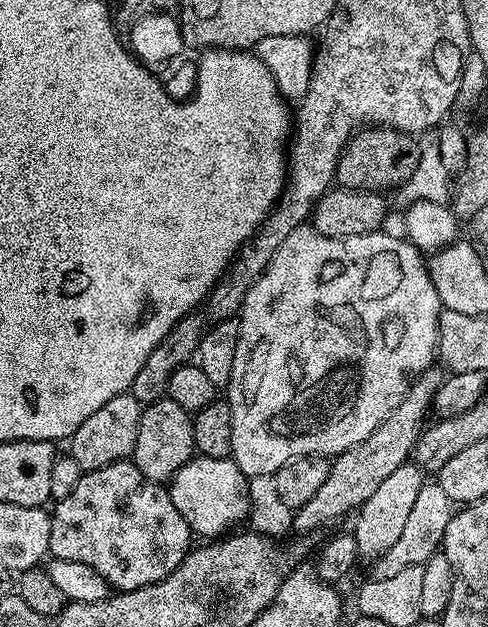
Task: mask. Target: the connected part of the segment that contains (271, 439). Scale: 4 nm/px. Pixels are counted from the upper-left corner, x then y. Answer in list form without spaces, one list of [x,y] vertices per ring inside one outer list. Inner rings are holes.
[[[310,224],[294,228],[294,232],[290,232],[286,240],[282,240],[282,248],[274,252],[254,288],[246,292],[246,300],[238,315],[238,348],[234,352],[234,372],[226,387],[226,401],[230,408],[230,456],[249,479],[256,480],[263,474],[275,475],[282,464],[293,458],[307,458],[310,454],[335,456],[346,452],[346,448],[354,448],[354,444],[362,444],[362,440],[366,440],[366,436],[370,436],[374,428],[378,428],[378,424],[382,424],[382,420],[386,420],[386,416],[390,416],[390,412],[398,408],[409,385],[433,365],[438,354],[436,337],[442,307],[438,292],[428,275],[425,255],[403,237],[395,238],[392,234],[384,233],[331,238],[322,236]]]

